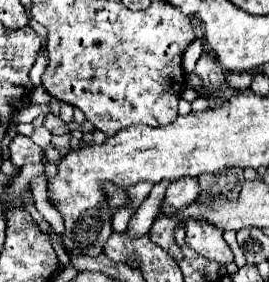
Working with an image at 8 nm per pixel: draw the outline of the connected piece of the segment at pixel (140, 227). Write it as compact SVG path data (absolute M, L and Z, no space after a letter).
M161 183L159 187L153 187L149 197L141 203L141 207L135 211L135 215L131 217L131 223L127 227L127 231L131 231L131 235L145 235L149 233L157 213L159 213L159 199L163 199L163 191L167 189L169 183Z

